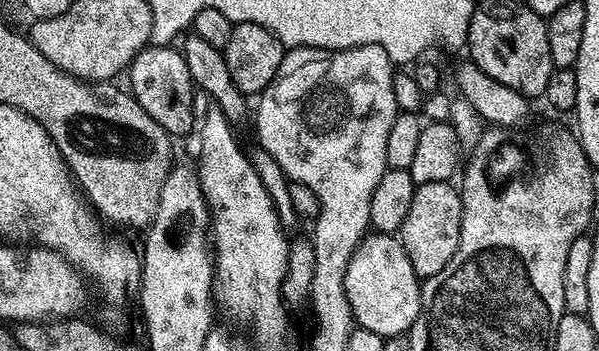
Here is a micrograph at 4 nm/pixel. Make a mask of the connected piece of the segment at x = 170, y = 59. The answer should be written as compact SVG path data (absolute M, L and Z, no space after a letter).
M173 45L146 47L131 60L128 67L130 74L129 93L138 101L140 108L164 128L172 136L186 134L196 126L196 114L194 118L194 94L196 87L192 76L188 72L188 64L184 60L182 50Z

